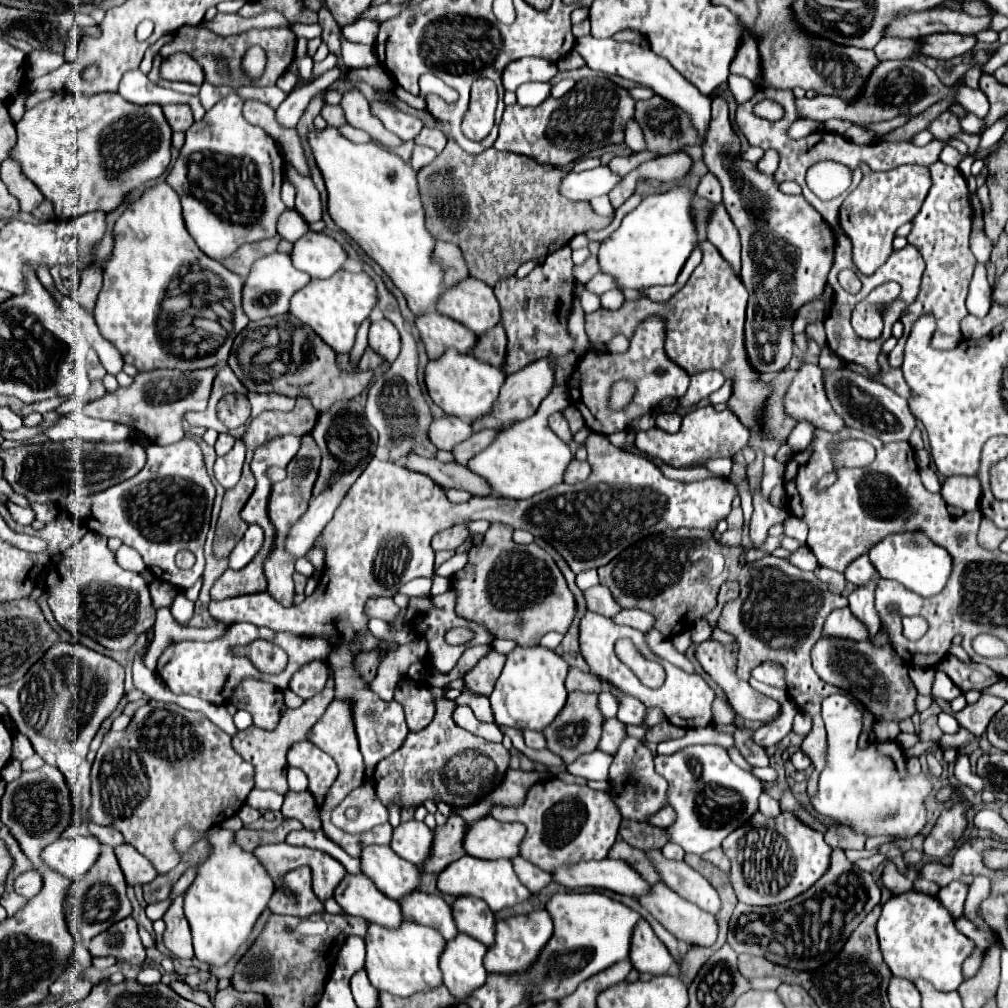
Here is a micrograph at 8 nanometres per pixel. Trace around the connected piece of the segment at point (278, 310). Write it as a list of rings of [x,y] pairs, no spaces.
[[[275,252],[269,254],[267,258],[261,258],[255,262],[251,268],[251,274],[245,278],[245,288],[243,288],[243,310],[249,316],[249,320],[261,320],[267,316],[277,316],[277,314],[287,314],[289,312],[289,300],[291,296],[305,288],[311,282],[311,276],[297,270],[291,262],[289,254]]]

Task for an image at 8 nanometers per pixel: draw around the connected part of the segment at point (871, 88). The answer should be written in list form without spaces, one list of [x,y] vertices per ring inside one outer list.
[[[917,58],[913,60],[887,60],[881,62],[875,68],[875,74],[871,74],[871,82],[867,82],[867,88],[863,92],[863,98],[859,102],[853,102],[847,106],[845,102],[839,102],[839,98],[831,96],[815,96],[815,98],[795,98],[795,106],[799,112],[801,120],[815,120],[815,122],[825,122],[829,118],[841,118],[841,120],[851,120],[855,124],[865,124],[865,122],[881,122],[881,120],[891,120],[901,114],[911,114],[917,116],[921,114],[927,106],[933,102],[939,102],[943,98],[951,98],[959,102],[967,112],[985,118],[989,114],[989,100],[981,90],[969,88],[967,84],[961,86],[945,86],[937,74],[927,68],[923,62]]]

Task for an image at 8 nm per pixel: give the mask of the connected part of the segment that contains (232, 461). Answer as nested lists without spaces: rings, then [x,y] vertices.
[[[237,440],[233,450],[223,458],[215,460],[215,478],[223,488],[233,488],[241,478],[241,468],[245,462],[247,446],[243,440]]]

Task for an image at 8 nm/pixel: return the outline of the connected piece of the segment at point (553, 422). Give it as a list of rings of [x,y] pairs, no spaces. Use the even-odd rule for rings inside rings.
[[[555,412],[555,414],[551,414],[549,416],[549,428],[561,438],[561,440],[565,440],[565,442],[571,442],[571,432],[569,432],[569,426],[567,426],[567,420],[565,420],[565,416],[561,414],[561,412]]]

